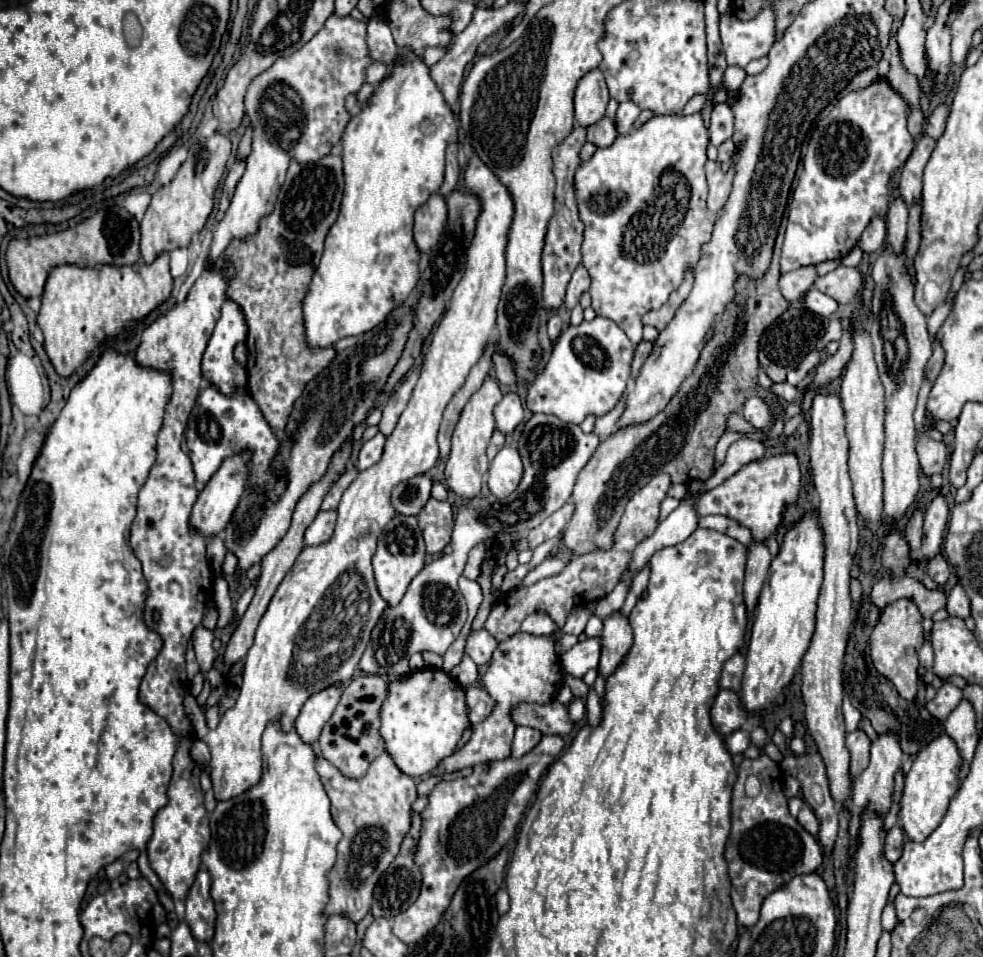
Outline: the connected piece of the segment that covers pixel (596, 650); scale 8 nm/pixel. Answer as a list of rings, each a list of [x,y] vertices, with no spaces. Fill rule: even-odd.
[[[588,638],[562,654],[562,666],[568,674],[582,678],[590,668],[598,668],[600,652],[602,652],[602,640]]]

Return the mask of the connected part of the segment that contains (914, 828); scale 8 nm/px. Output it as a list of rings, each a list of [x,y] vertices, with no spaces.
[[[942,734],[936,740],[932,740],[926,748],[922,748],[910,768],[910,772],[904,778],[904,792],[900,800],[900,820],[902,828],[908,836],[908,840],[922,842],[926,836],[938,828],[942,822],[950,800],[958,792],[960,786],[960,766],[962,756],[958,750],[958,744],[948,736]]]

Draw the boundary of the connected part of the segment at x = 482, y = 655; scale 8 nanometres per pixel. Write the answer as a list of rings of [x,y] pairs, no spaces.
[[[482,628],[482,630],[470,630],[464,652],[480,666],[490,662],[490,656],[496,648],[498,648],[498,640]]]

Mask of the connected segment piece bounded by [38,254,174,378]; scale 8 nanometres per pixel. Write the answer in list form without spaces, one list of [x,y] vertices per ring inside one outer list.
[[[162,254],[150,266],[102,266],[100,272],[94,272],[92,268],[58,266],[50,272],[42,294],[38,326],[44,332],[46,354],[62,378],[74,374],[74,370],[78,370],[88,360],[88,356],[102,342],[106,342],[106,338],[130,336],[136,324],[140,324],[150,312],[170,298],[174,280],[170,276],[168,262],[168,254]]]

